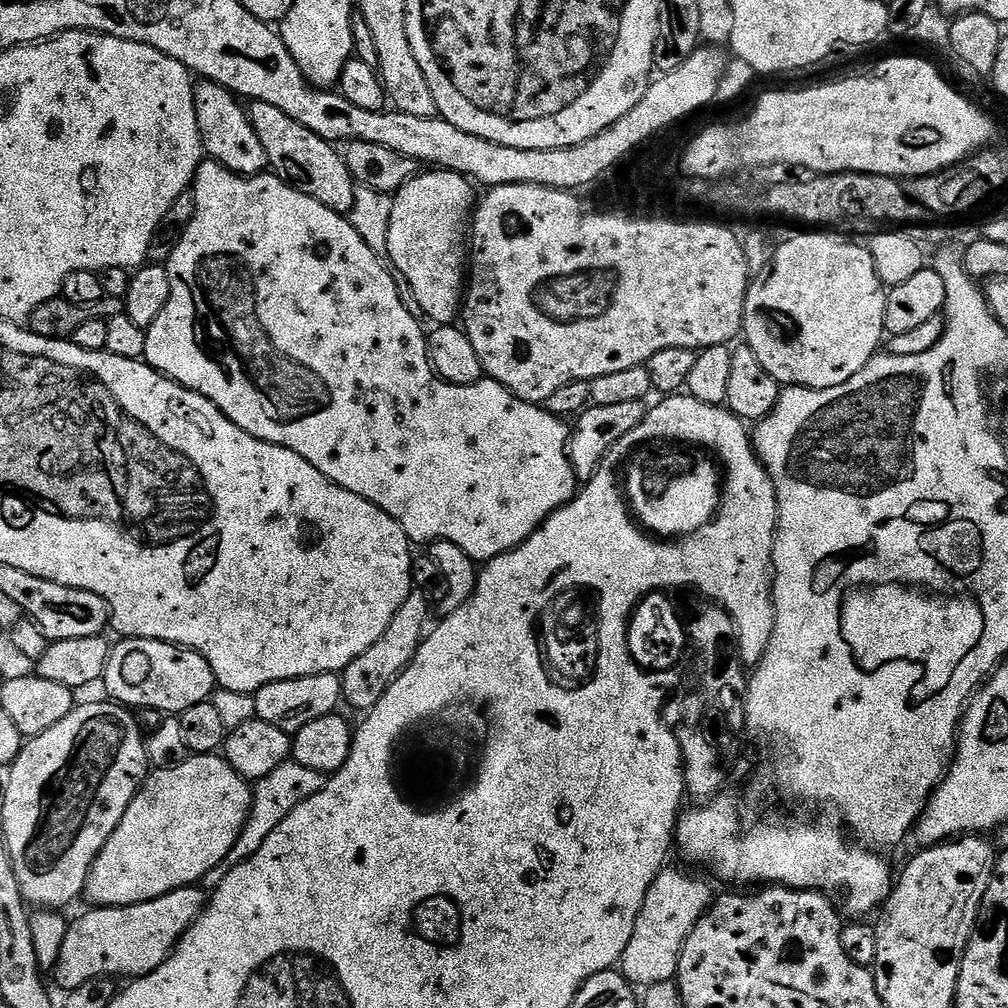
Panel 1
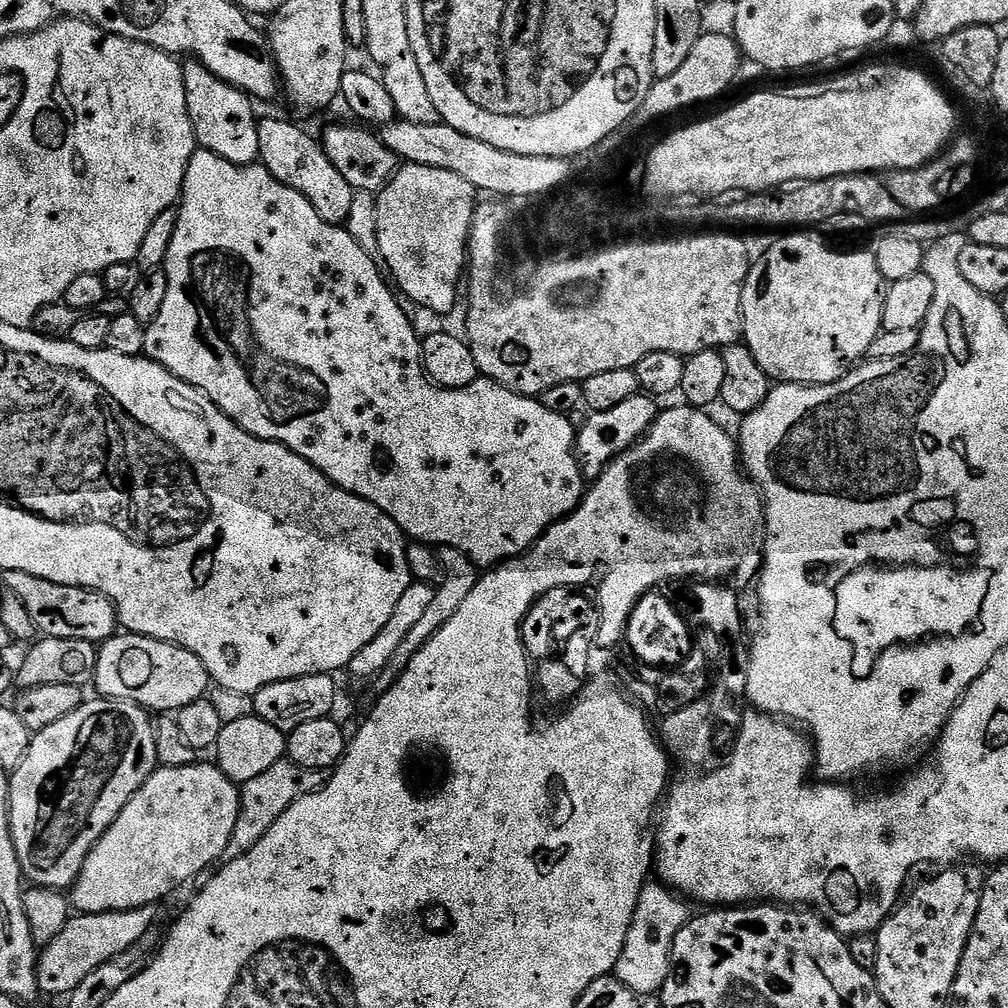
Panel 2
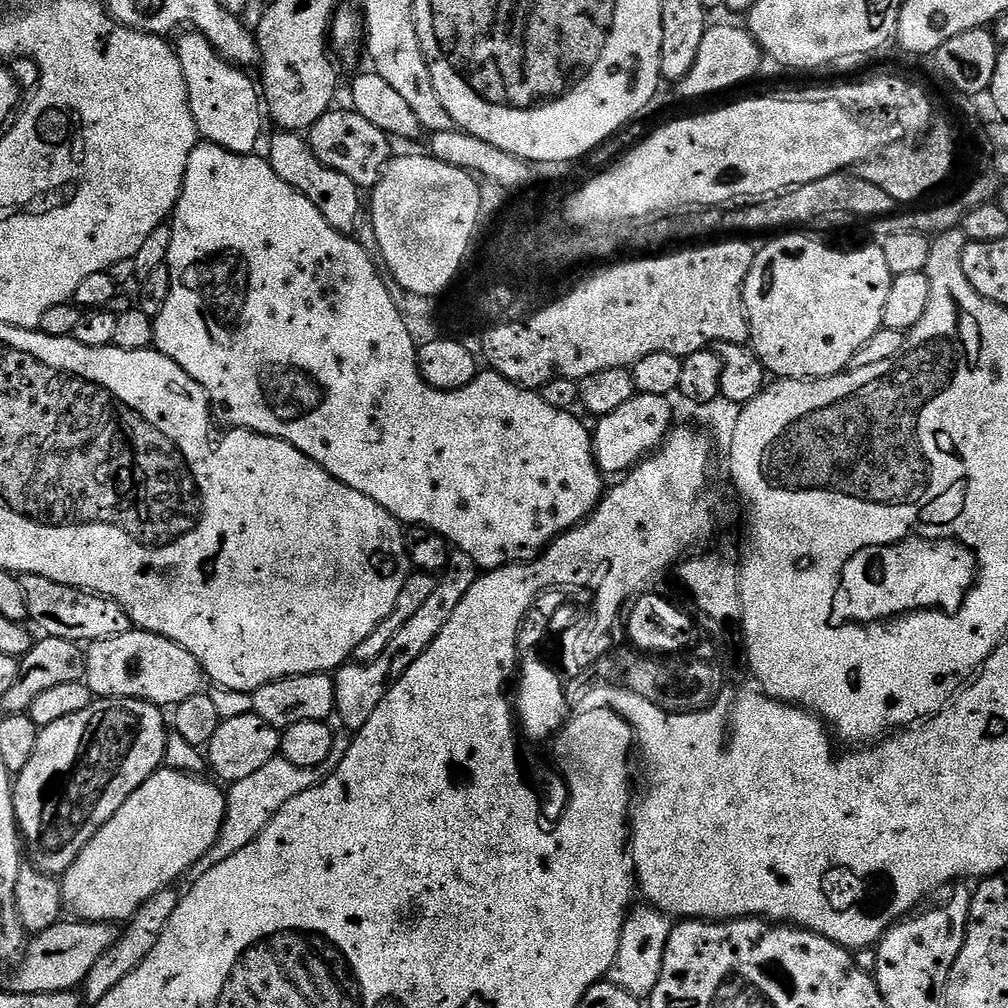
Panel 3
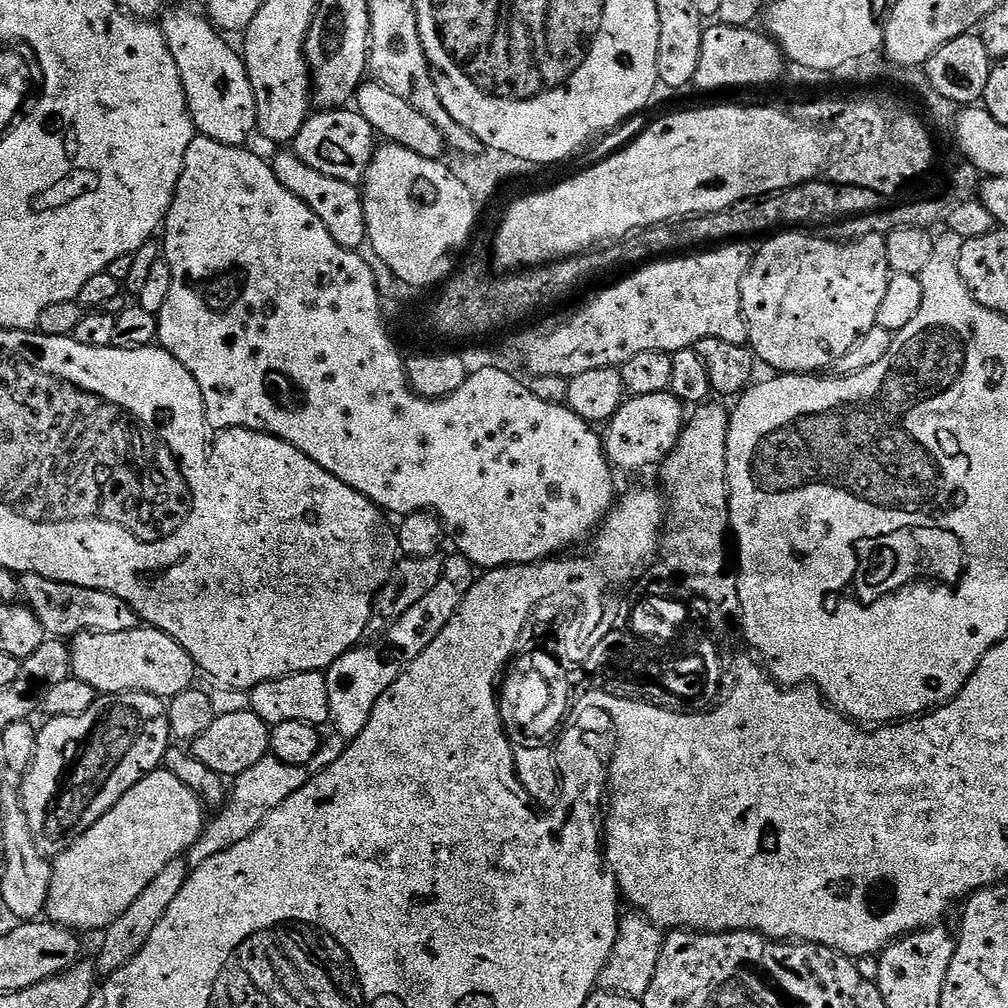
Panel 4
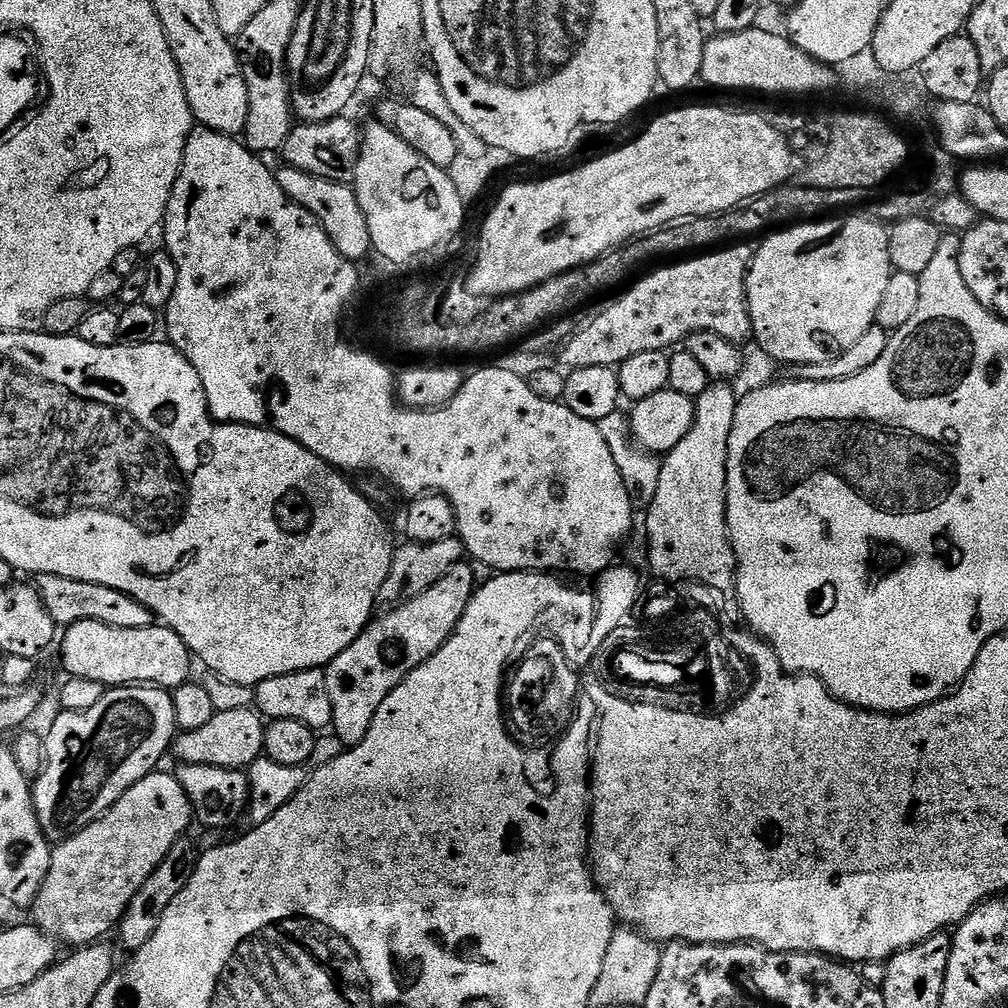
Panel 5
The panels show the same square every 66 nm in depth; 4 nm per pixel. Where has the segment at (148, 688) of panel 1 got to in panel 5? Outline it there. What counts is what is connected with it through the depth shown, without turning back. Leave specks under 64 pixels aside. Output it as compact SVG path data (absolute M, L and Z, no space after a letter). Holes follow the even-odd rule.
M80 620L63 629L59 641L60 660L71 678L90 678L108 688L155 686L175 690L189 683L194 657L186 642L172 628L153 626L142 630L126 630L106 622Z

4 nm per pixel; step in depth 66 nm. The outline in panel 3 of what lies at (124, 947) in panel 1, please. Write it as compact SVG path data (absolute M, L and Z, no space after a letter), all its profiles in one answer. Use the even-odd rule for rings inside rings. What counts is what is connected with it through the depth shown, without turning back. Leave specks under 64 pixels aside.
M61 922L50 926L50 930L37 932L29 939L28 949L15 965L11 991L30 994L43 992L70 992L79 989L84 980L94 970L94 962L110 950L118 932L110 924L90 924L87 922Z

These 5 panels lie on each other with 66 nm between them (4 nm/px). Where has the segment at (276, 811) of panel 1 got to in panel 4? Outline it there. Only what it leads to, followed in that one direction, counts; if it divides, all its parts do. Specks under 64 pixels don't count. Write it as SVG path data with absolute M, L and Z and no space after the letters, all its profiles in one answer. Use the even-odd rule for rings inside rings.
M335 734L329 736L329 740L327 737L321 743L318 754L307 765L290 766L269 754L262 758L262 762L250 766L250 770L242 770L242 774L238 774L231 781L228 799L224 801L224 807L213 815L216 816L213 820L211 817L207 821L203 835L187 852L186 863L189 869L202 866L202 862L206 862L208 858L214 858L216 854L230 850L230 846L238 846L238 842L250 838L250 834L254 834L254 830L258 830L266 817L274 810L278 810L282 806L282 802L286 802L286 798L290 798L290 794L298 794L298 790L302 790L302 786L306 786L312 781L312 777L319 772L324 772L330 766L334 766L334 762L338 762L338 758L342 758L346 741Z

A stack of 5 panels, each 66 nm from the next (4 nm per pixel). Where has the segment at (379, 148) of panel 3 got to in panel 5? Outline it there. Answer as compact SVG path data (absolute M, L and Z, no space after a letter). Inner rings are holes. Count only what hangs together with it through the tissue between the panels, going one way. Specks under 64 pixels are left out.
M341 114L317 124L297 123L284 143L283 163L289 168L309 172L318 178L326 178L339 184L352 184L356 178L356 167L360 157L362 128L354 121L347 120L348 118L347 115Z

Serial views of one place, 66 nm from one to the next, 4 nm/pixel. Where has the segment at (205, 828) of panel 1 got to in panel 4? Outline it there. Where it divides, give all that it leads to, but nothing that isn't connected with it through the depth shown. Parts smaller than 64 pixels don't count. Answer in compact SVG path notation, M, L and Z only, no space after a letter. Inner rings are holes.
M166 770L151 772L142 782L138 782L105 816L98 818L82 838L78 838L60 856L55 857L52 865L52 881L46 916L53 924L60 924L63 928L70 928L77 934L96 932L109 928L130 906L134 906L134 898L150 886L170 862L181 859L192 849L204 833L206 825L206 809L202 801L174 774Z

